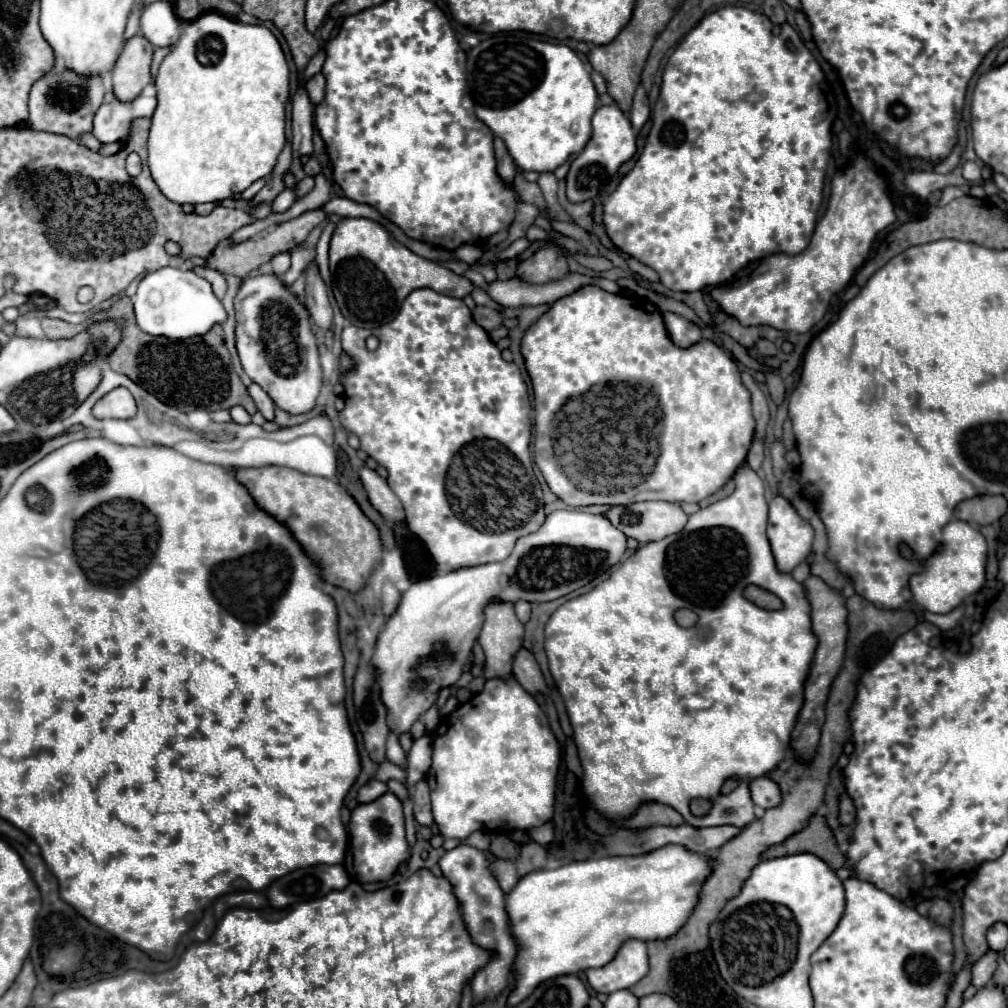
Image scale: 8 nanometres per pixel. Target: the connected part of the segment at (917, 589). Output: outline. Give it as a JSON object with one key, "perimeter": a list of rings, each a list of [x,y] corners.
{"perimeter":[[[952,520],[944,526],[942,548],[930,560],[926,560],[924,570],[910,578],[910,590],[914,600],[930,612],[946,614],[962,604],[962,600],[974,592],[978,592],[984,584],[986,570],[986,540],[984,536],[972,528],[968,522]]]}

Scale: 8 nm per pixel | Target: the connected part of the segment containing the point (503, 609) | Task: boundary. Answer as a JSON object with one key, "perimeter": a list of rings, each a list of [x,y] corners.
{"perimeter":[[[506,602],[488,604],[484,614],[486,622],[480,634],[480,646],[486,654],[484,678],[508,680],[512,678],[512,664],[516,652],[522,648],[524,626],[518,622],[514,606]]]}

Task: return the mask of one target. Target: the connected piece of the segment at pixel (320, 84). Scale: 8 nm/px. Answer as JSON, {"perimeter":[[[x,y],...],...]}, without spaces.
{"perimeter":[[[314,74],[312,78],[306,80],[306,92],[314,104],[318,104],[324,98],[324,86],[326,86],[326,80],[322,74]]]}

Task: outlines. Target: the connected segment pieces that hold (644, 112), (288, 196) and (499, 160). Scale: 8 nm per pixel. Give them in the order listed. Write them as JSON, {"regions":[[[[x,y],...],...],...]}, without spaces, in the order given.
{"regions":[[[[640,84],[636,88],[636,94],[634,94],[634,102],[632,102],[632,110],[630,110],[630,122],[636,130],[640,130],[644,126],[644,122],[648,120],[648,116],[650,116],[650,106],[648,106],[644,86]]],[[[286,188],[274,202],[272,202],[272,212],[286,212],[292,204],[294,204],[296,196],[294,196],[294,190]]],[[[500,138],[494,140],[494,152],[496,152],[496,172],[500,174],[502,182],[506,186],[510,186],[514,176],[516,176],[516,166],[514,166],[514,162],[512,162],[512,158],[510,158],[510,154]]]]}

